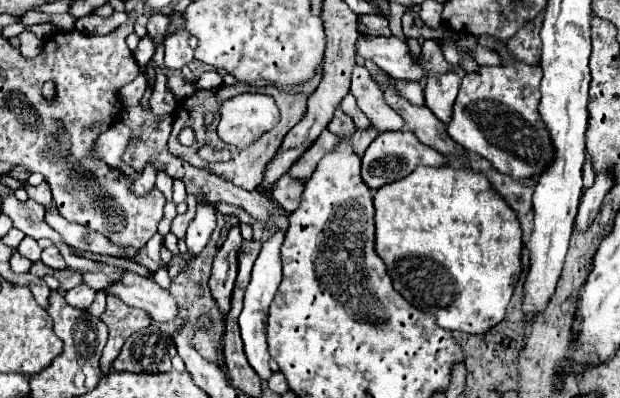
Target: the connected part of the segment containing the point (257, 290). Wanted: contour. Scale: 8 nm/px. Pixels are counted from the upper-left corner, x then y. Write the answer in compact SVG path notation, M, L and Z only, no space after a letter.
M280 230L262 244L262 252L254 262L252 276L250 276L250 282L248 282L246 292L244 292L244 308L242 308L242 314L238 318L240 330L242 330L242 340L244 340L244 352L248 356L250 366L260 376L260 380L268 380L272 376L272 370L268 366L270 354L268 354L268 346L266 346L266 326L268 326L266 318L268 318L270 302L272 302L272 298L274 298L274 294L278 290L278 284L282 280L282 260L280 260L282 242L284 242L284 232Z

